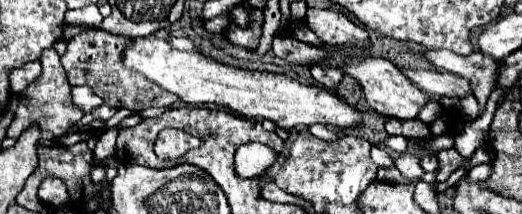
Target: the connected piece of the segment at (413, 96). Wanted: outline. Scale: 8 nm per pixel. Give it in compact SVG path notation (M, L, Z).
M369 57L367 61L355 61L351 65L343 65L345 73L355 77L361 87L363 87L363 95L369 103L371 109L375 109L377 113L385 115L385 117L395 117L395 119L417 119L417 113L421 107L425 107L429 103L429 95L423 93L417 85L413 85L405 73L401 69L397 69L391 61L387 59L375 59Z

